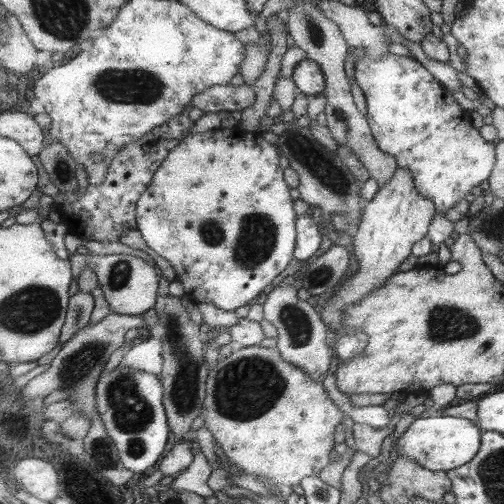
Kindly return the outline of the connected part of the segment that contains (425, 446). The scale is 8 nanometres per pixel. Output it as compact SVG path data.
M434 413L426 418L415 418L397 440L397 454L401 453L421 466L434 471L450 471L471 462L481 450L483 431L479 424L455 414Z

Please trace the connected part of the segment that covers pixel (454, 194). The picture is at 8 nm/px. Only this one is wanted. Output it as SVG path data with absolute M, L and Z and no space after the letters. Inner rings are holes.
M387 55L381 59L363 56L356 61L356 83L363 91L368 105L366 117L372 134L383 152L395 156L401 168L411 170L418 192L435 202L438 213L451 208L465 207L465 196L473 188L484 187L491 180L497 162L497 142L483 138L473 126L470 112L459 108L453 92L443 87L427 67L413 58Z

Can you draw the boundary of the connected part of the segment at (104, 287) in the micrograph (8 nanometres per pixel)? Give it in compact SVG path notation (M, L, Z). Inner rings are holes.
M129 254L91 255L91 267L97 273L99 285L111 312L137 316L156 306L161 293L161 277L157 276L155 267Z

